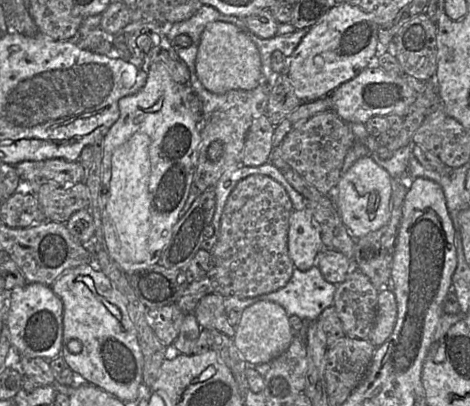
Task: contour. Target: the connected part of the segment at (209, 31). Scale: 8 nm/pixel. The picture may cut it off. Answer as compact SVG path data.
M213 21L203 30L195 67L202 85L215 94L237 89L253 90L262 82L261 60L257 46L247 31L225 21Z

